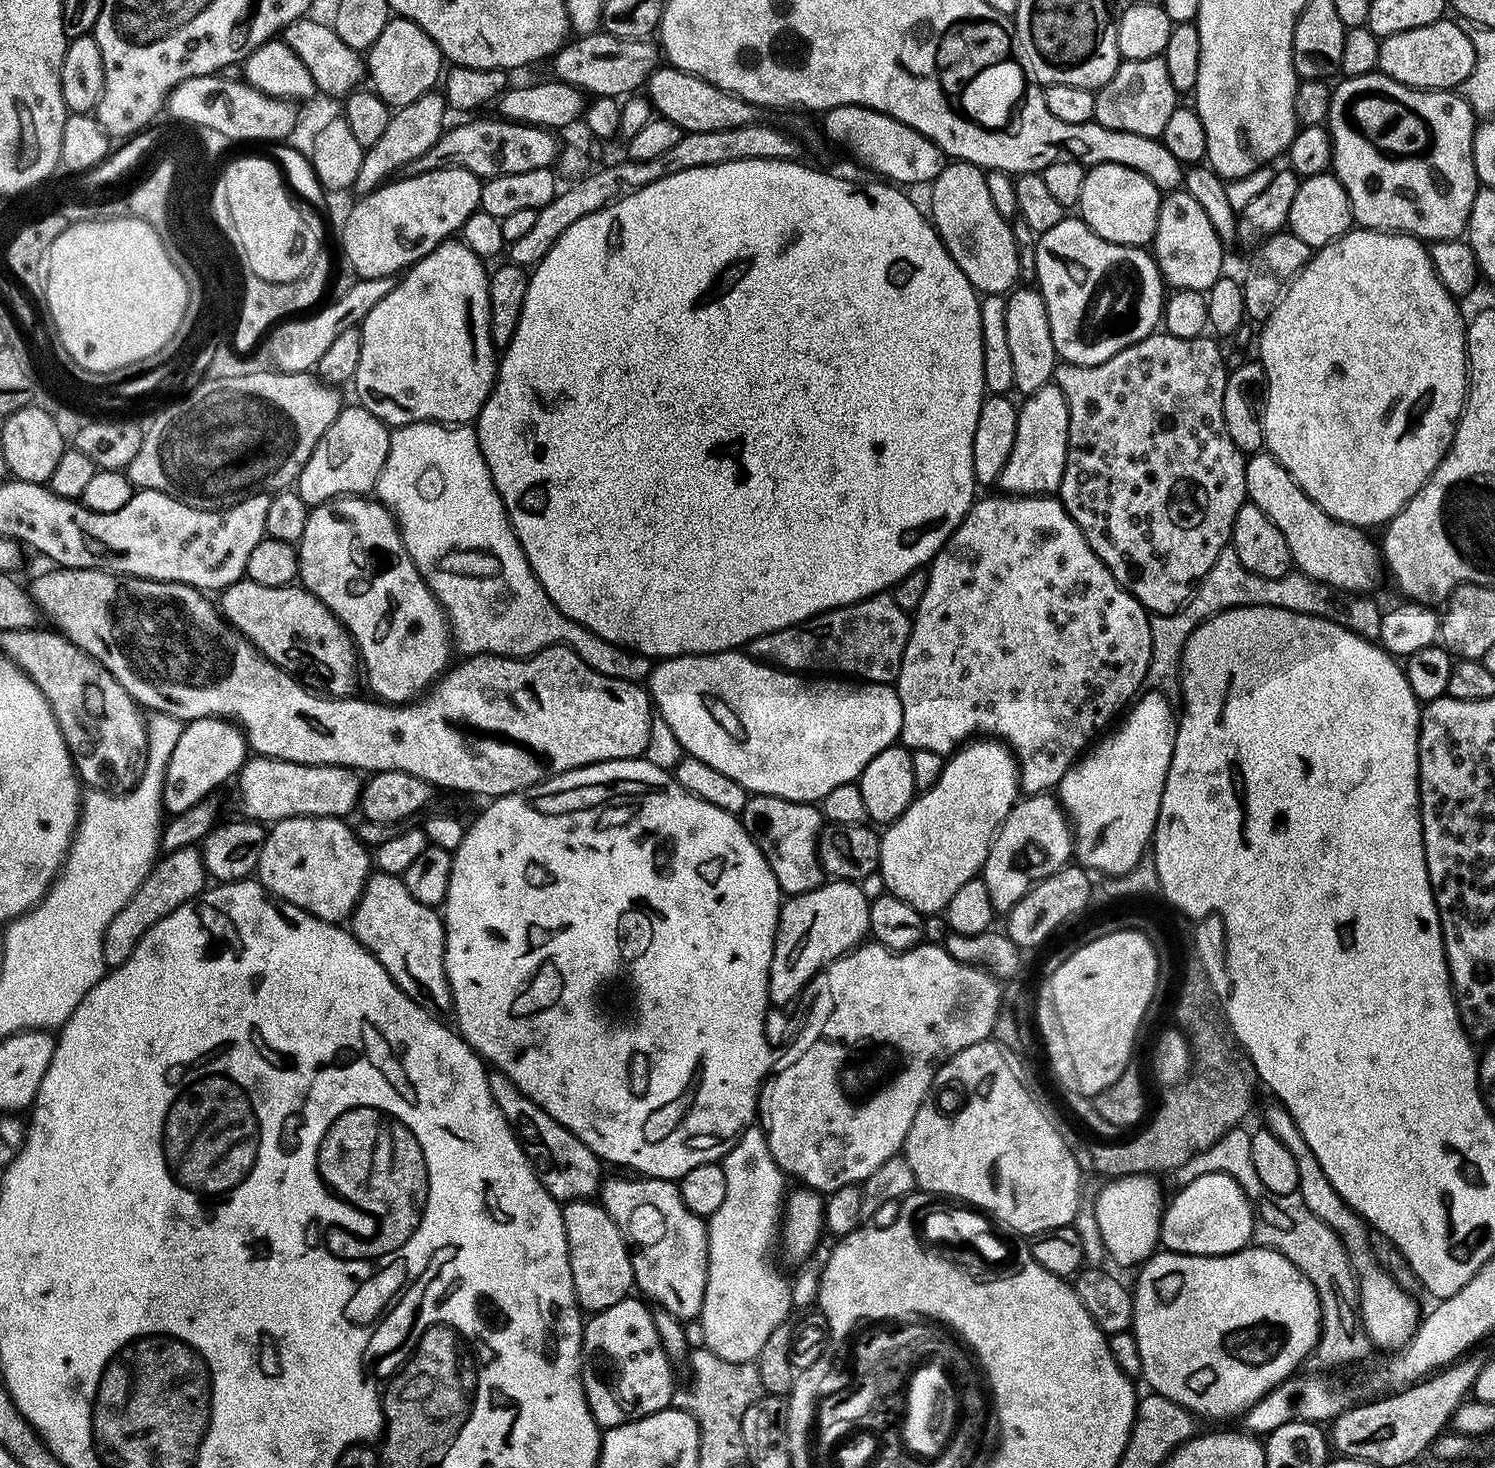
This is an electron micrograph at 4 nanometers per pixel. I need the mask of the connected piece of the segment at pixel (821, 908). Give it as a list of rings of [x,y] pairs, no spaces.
[[[829,879],[814,890],[803,892],[797,896],[788,896],[780,905],[780,917],[776,923],[774,950],[768,975],[768,998],[773,1005],[788,1004],[801,995],[800,991],[815,978],[823,973],[840,956],[847,956],[869,935],[870,929],[870,896],[863,892],[859,883],[851,880]]]

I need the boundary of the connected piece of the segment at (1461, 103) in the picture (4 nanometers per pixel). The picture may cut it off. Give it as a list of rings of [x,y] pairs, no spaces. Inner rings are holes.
[[[1379,70],[1339,82],[1328,97],[1326,127],[1332,138],[1330,172],[1346,190],[1353,221],[1362,228],[1402,232],[1424,242],[1457,239],[1468,227],[1470,206],[1478,191],[1472,161],[1472,139],[1478,117],[1468,101],[1452,90],[1411,88]]]

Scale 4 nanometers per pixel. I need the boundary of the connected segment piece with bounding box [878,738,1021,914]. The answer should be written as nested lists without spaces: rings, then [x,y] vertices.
[[[976,738],[957,748],[947,757],[938,782],[923,789],[913,799],[912,805],[883,829],[878,876],[884,879],[888,887],[885,889],[891,895],[902,898],[902,902],[914,906],[918,913],[943,913],[955,892],[965,882],[981,875],[988,851],[992,849],[992,839],[1000,831],[1010,810],[1018,803],[1020,795],[1020,770],[1016,757],[1001,741],[995,738]]]

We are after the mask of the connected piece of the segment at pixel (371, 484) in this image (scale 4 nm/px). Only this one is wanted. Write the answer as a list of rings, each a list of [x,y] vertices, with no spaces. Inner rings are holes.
[[[363,406],[341,407],[338,418],[330,422],[330,430],[322,434],[310,462],[302,470],[298,481],[298,493],[309,506],[324,504],[337,496],[368,494],[376,487],[382,466],[388,453],[389,425],[370,414]]]

